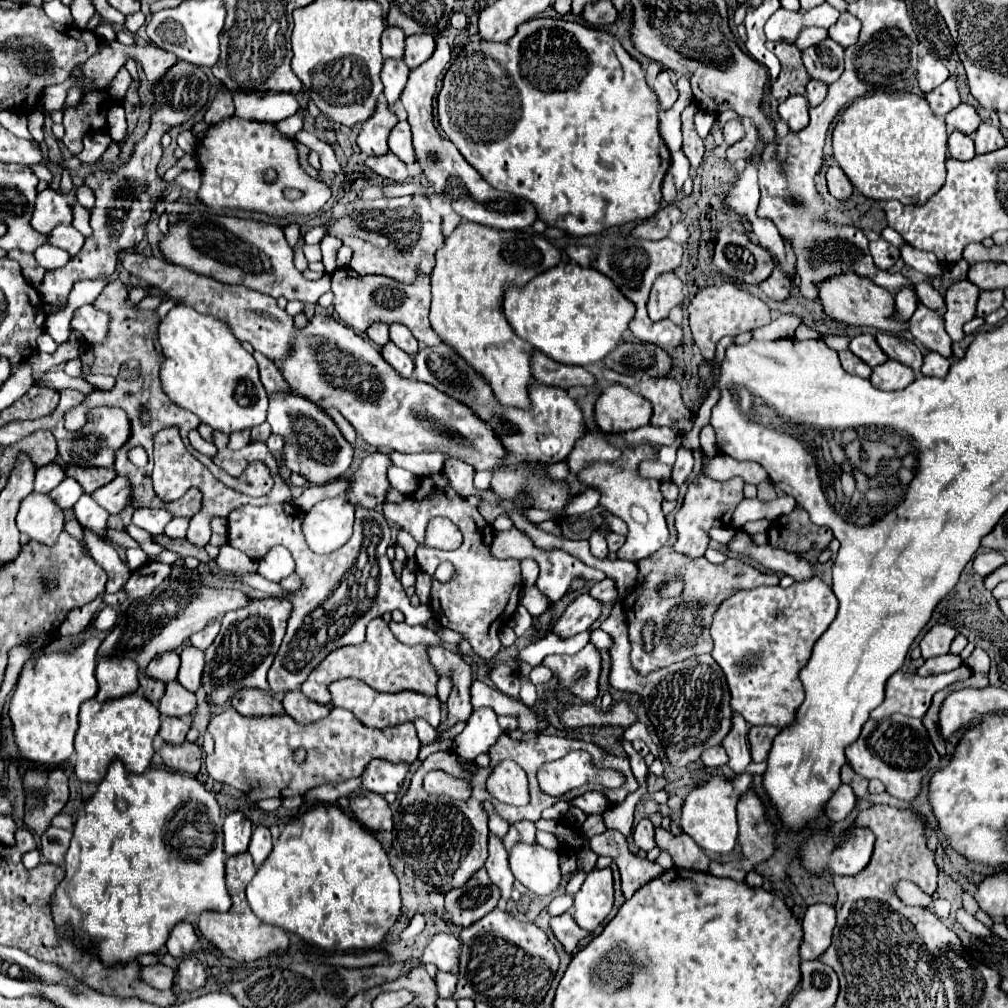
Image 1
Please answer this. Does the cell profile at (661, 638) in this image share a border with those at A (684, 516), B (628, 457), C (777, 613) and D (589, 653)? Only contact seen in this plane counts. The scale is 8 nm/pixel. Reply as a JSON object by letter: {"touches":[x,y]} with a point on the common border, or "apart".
{"A":{"touches":[683,555]},"B":{"touches":[651,554]},"C":{"touches":[726,598]},"D":"apart"}

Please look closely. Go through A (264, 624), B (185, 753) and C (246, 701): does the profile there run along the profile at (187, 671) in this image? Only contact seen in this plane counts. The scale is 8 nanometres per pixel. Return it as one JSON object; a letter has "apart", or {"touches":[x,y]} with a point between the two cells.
{"A":{"touches":[204,668]},"B":"apart","C":"apart"}

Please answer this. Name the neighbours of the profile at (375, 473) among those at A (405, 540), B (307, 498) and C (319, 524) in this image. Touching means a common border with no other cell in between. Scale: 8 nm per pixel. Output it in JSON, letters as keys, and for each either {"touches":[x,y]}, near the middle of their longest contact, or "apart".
{"A":"apart","B":{"touches":[346,486]},"C":{"touches":[349,501]}}

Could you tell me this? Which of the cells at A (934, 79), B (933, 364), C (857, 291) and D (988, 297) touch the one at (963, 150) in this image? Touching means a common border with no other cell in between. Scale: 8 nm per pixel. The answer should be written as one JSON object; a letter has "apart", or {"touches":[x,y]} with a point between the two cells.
{"A":"apart","B":"apart","C":"apart","D":"apart"}

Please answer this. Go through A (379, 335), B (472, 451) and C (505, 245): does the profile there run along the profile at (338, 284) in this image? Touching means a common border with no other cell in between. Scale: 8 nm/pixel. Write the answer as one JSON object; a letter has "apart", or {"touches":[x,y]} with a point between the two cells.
{"A":{"touches":[374,322]},"B":{"touches":[351,327]},"C":{"touches":[428,312]}}

